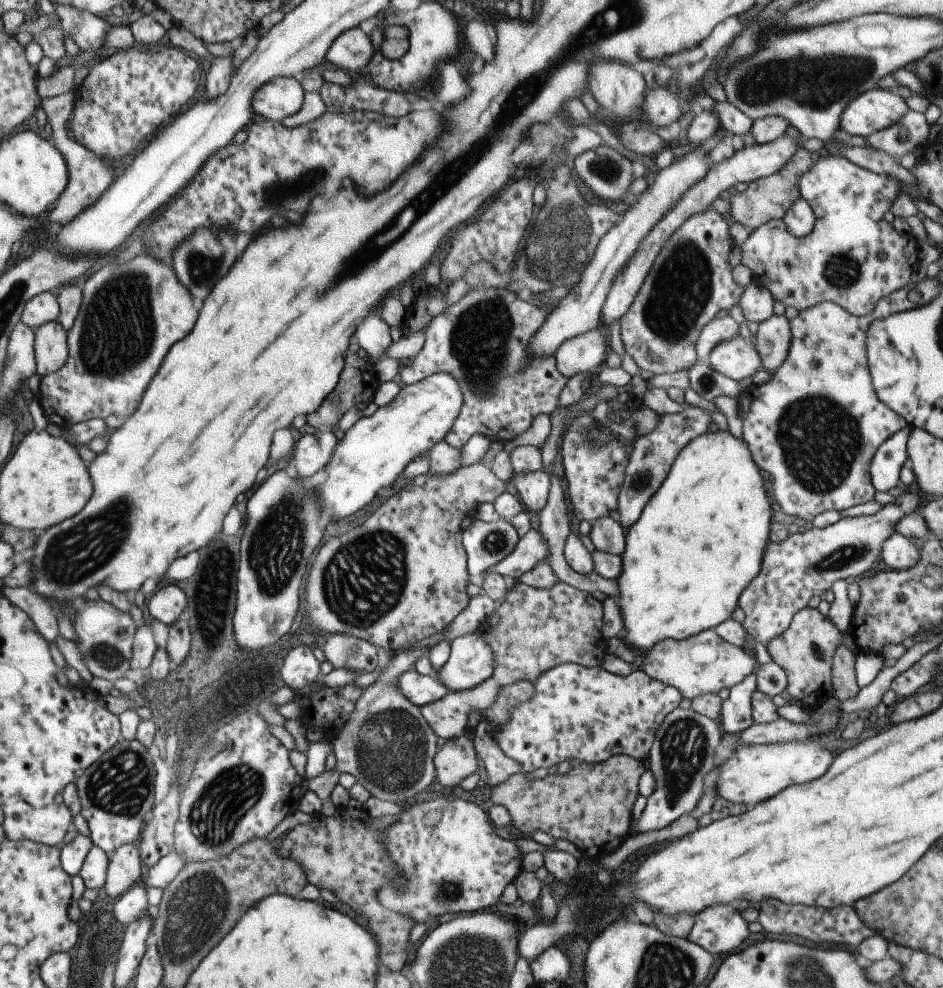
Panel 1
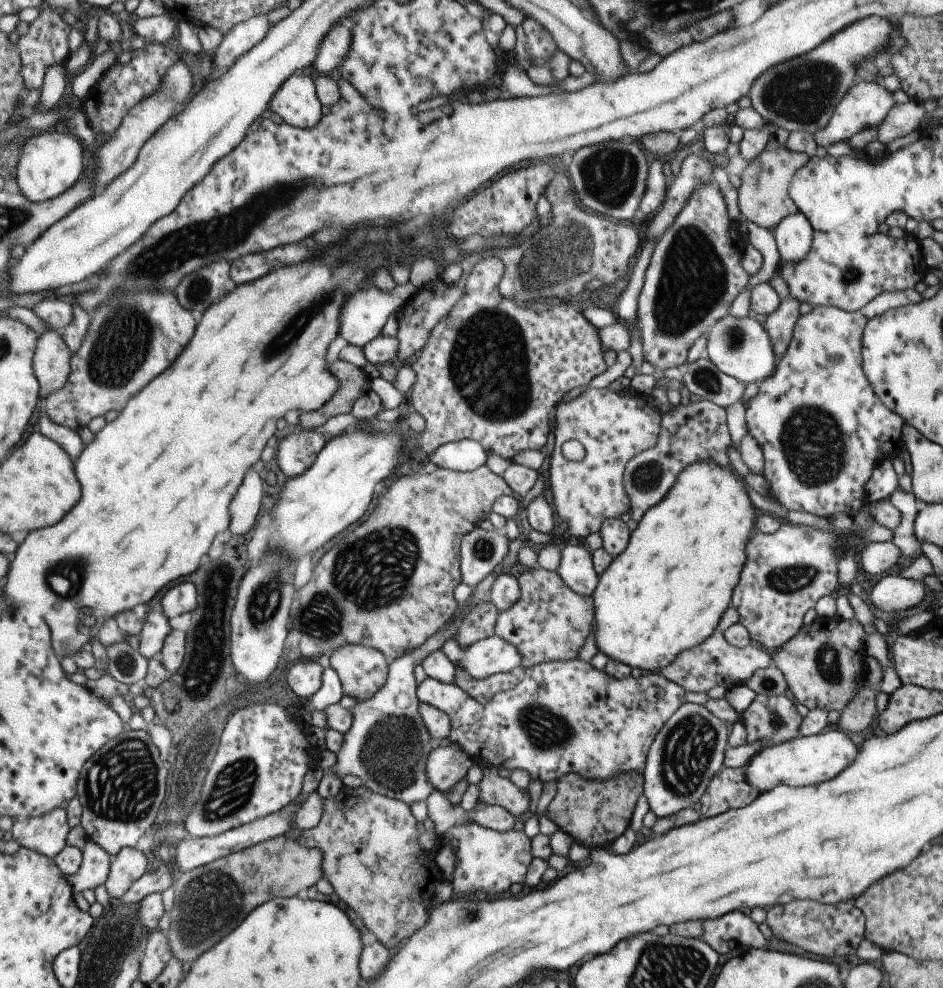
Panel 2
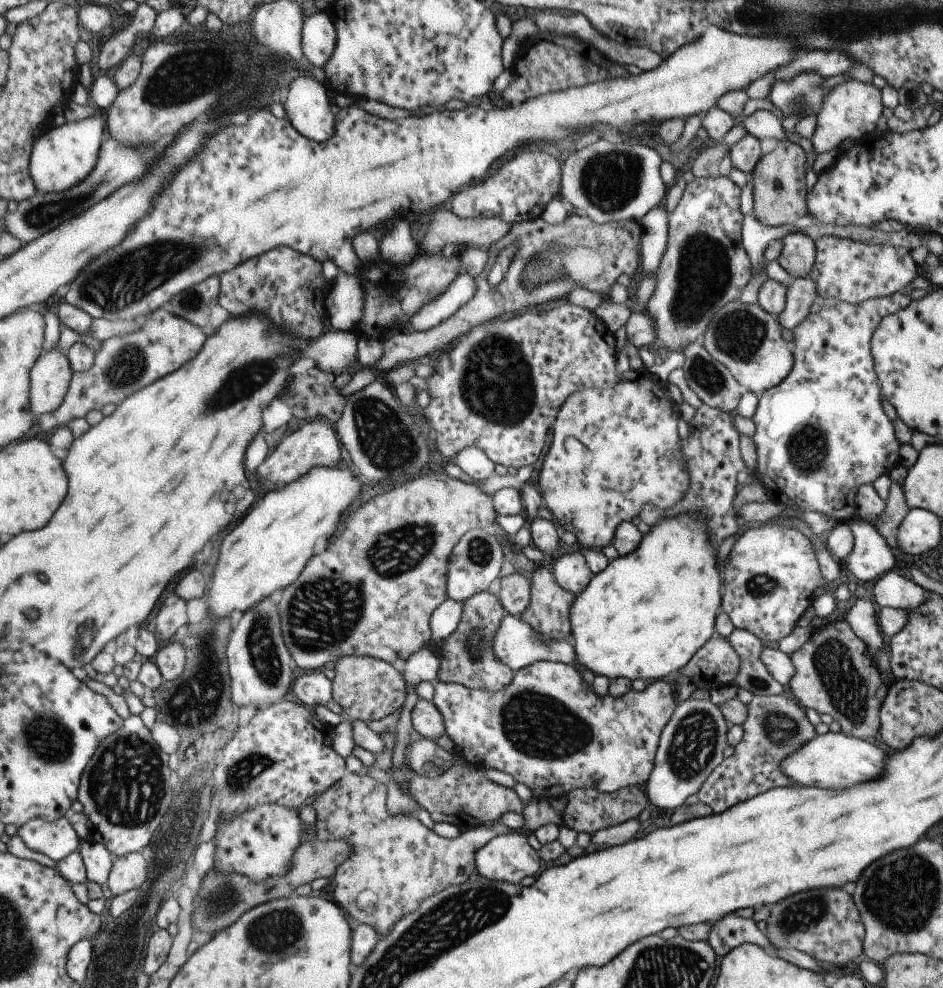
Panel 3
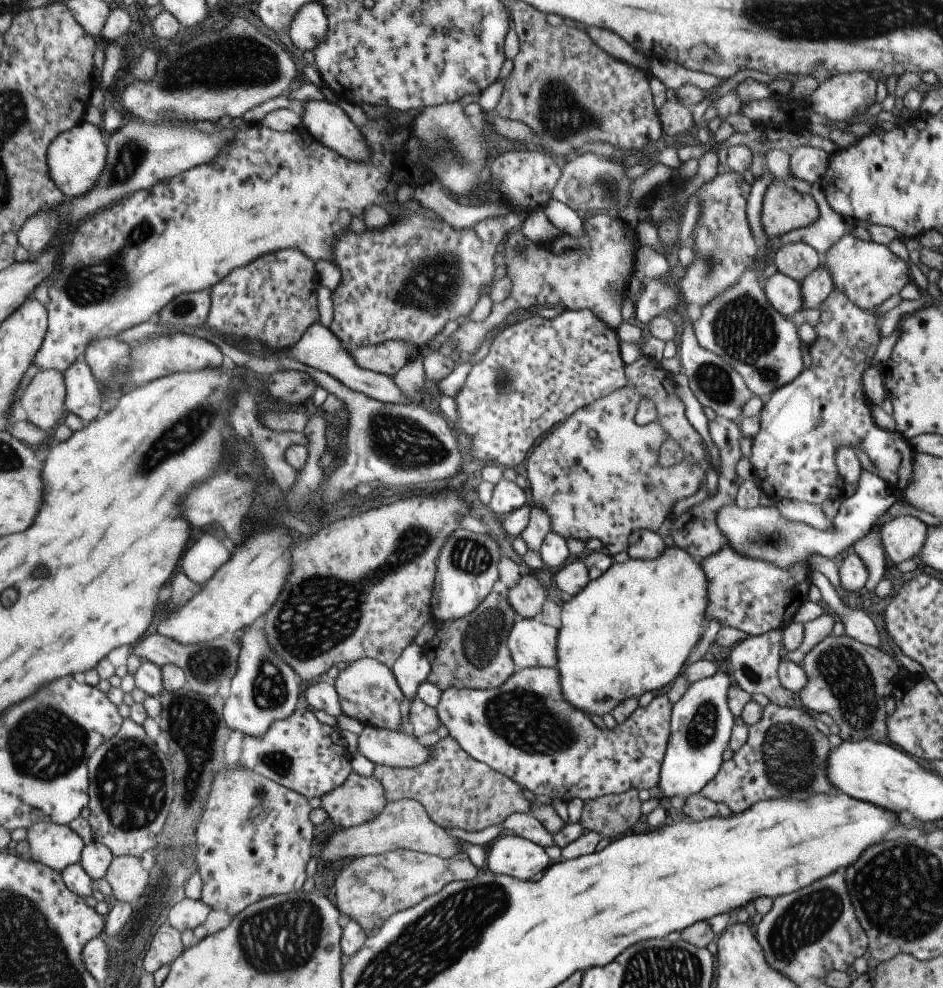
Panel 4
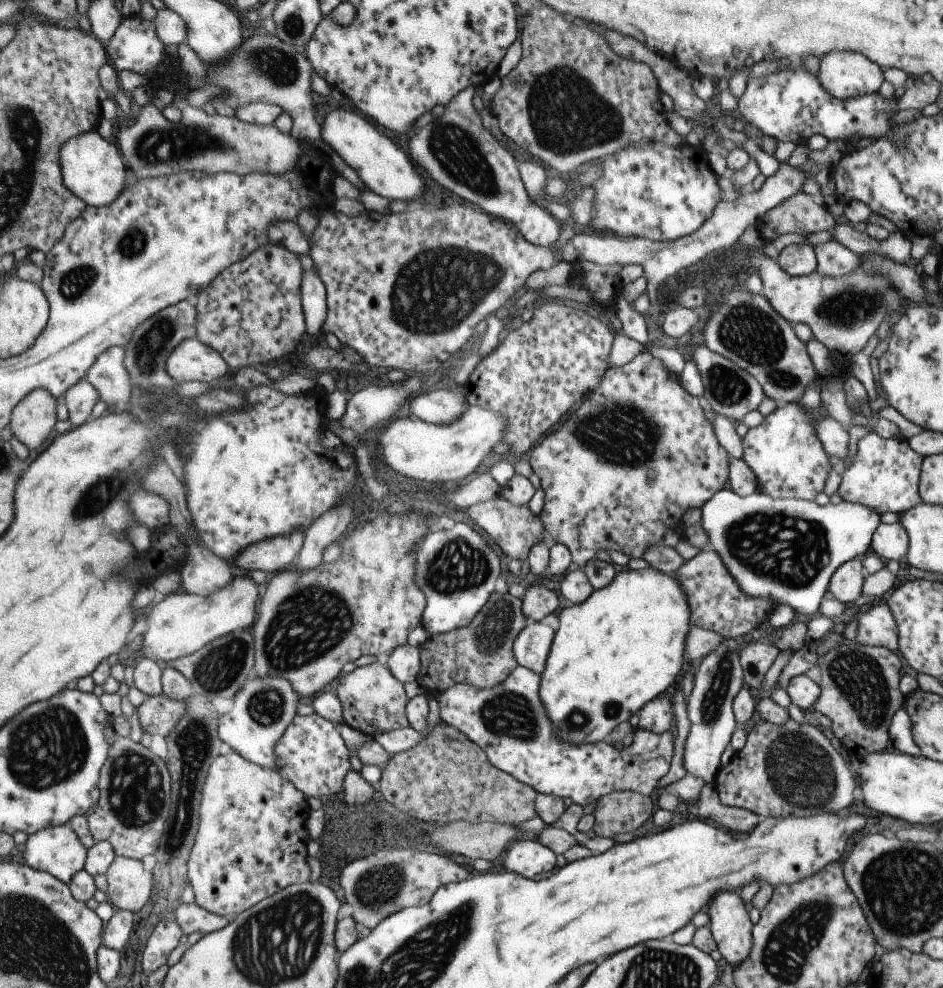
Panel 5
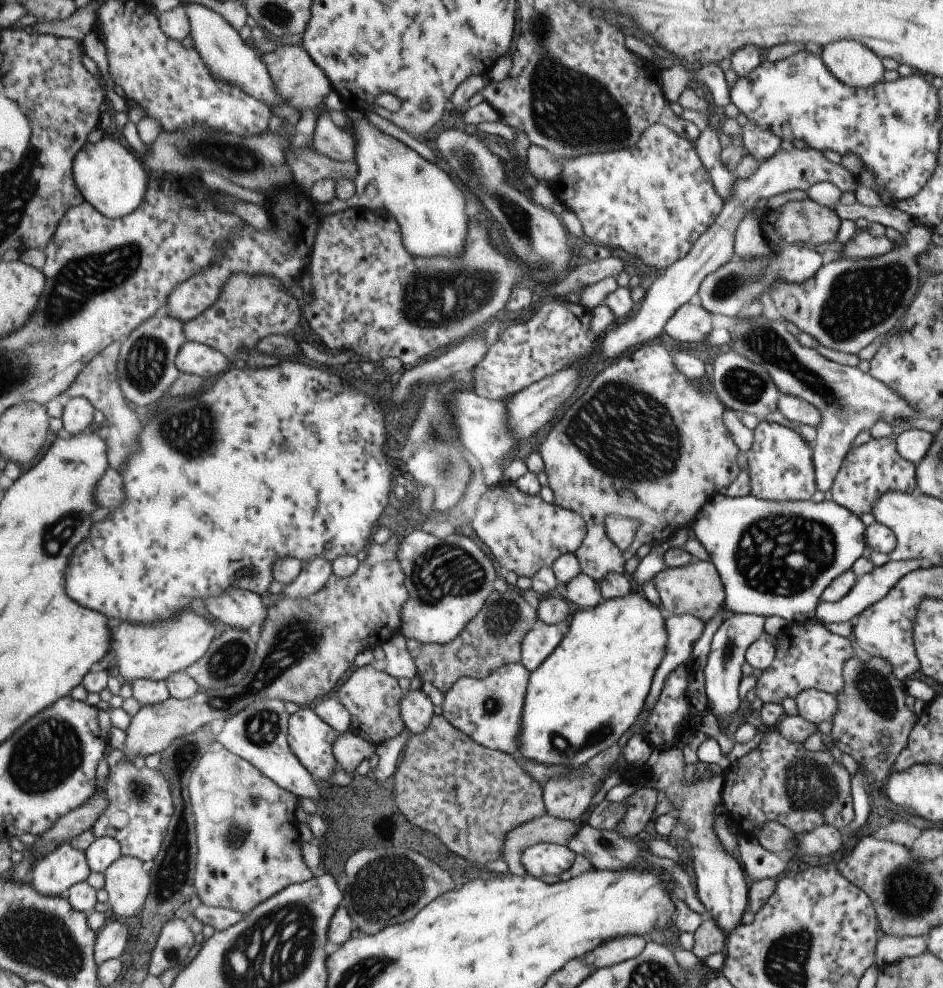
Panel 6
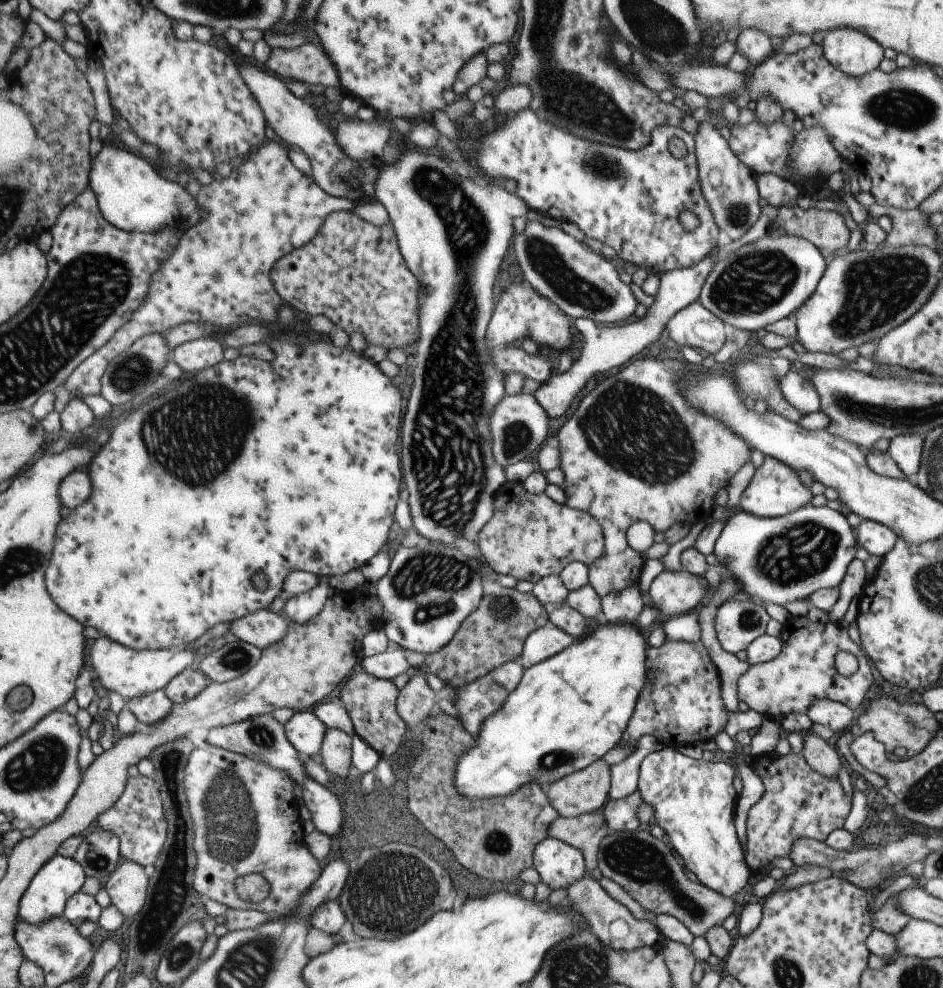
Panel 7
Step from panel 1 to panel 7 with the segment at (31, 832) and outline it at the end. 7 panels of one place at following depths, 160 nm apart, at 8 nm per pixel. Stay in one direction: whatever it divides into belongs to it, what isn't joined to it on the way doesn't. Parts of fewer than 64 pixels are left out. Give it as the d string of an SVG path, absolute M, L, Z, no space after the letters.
M55 855L31 881L30 887L20 903L17 920L41 924L54 916L63 915L68 900L83 888L85 877L87 877L86 869L79 864L79 860L75 856Z

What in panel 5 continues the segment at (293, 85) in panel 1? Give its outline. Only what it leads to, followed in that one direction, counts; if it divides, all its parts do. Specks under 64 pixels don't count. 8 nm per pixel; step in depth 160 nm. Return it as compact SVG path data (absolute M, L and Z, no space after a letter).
M343 108L334 109L325 115L320 125L318 138L359 174L359 178L371 192L389 200L413 200L423 194L423 180L419 180L419 176L415 174L409 158L397 146L393 146L393 142L379 134L380 128L366 117L361 118L354 110L349 112Z

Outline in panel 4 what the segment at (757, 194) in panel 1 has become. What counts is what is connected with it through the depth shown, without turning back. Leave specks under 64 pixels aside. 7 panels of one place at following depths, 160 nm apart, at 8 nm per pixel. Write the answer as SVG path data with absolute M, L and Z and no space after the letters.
M773 178L764 190L760 221L766 240L809 226L818 217L818 206L809 193L799 193Z

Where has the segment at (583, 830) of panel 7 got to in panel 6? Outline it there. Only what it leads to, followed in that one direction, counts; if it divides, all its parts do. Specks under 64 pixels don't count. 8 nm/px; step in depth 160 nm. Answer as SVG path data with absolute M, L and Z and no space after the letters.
M543 813L540 817L531 819L530 821L515 825L508 834L505 833L502 845L500 846L500 858L505 862L508 872L515 876L527 875L520 863L521 853L528 846L537 843L553 843L558 845L565 845L572 837L572 834L579 828L580 822L572 822L565 819L556 819Z

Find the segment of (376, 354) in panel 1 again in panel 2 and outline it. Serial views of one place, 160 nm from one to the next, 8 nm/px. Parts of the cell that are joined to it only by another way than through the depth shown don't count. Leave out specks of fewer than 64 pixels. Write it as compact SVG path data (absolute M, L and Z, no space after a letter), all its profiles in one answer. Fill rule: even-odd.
M411 284L405 286L397 286L393 288L391 294L385 294L377 288L365 288L361 292L355 292L347 298L343 310L341 310L341 318L339 318L339 336L349 342L350 345L356 346L361 349L369 340L380 336L381 328L387 320L389 314L397 314L405 304L405 300L409 300L409 296L413 296L417 290ZM399 306L399 308L397 308Z

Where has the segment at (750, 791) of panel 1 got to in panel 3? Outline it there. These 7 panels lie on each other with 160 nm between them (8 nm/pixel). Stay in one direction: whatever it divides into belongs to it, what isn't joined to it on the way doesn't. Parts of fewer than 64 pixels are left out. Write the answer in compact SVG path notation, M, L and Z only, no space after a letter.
M830 731L813 735L799 748L784 756L778 762L778 770L791 783L803 786L819 786L819 788L845 788L857 782L871 780L879 776L885 760L885 752L879 746L873 746L869 741L852 736L845 736L841 731Z

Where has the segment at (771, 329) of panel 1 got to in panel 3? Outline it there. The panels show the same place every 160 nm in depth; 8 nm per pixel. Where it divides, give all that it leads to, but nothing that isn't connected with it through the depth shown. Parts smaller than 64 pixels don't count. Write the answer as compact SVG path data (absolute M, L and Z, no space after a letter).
M794 277L786 287L784 307L777 316L778 324L789 330L795 328L809 314L815 296L815 285L809 277Z

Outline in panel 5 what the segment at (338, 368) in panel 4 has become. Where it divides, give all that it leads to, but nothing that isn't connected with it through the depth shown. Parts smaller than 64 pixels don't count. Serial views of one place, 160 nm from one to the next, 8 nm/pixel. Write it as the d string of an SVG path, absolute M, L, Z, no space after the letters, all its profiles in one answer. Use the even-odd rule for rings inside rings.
M298 255L304 268L300 282L300 301L306 322L306 333L315 338L323 334L322 324L326 315L326 290L323 281L312 271L309 255ZM452 385L437 392L417 393L408 401L413 416L423 422L438 425L453 422L459 418L463 408L467 408L463 392L456 390Z

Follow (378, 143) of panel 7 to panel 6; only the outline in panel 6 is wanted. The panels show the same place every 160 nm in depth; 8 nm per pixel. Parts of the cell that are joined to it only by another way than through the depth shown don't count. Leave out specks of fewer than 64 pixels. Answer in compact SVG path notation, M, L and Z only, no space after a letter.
M320 108L312 132L312 150L333 161L346 163L354 160L353 138L349 132L341 132L329 120L329 113Z

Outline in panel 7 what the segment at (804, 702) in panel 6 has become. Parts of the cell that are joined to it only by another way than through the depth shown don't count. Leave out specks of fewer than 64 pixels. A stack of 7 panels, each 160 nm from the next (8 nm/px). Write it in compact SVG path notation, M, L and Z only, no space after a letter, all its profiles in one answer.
M815 699L808 704L806 715L812 723L829 727L835 736L855 718L847 705L829 699Z

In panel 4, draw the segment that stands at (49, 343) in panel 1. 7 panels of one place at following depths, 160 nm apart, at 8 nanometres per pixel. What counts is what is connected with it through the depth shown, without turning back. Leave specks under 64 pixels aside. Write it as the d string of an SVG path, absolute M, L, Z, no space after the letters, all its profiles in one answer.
M41 369L26 386L20 404L27 419L45 431L63 418L67 397L66 375L59 369Z

